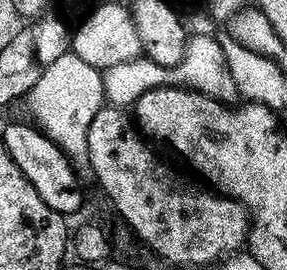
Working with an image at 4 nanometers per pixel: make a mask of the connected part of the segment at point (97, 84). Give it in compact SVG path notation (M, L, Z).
M73 52L56 58L48 66L40 81L26 95L31 119L46 133L54 144L60 146L69 161L77 167L89 165L90 126L92 118L104 106L102 74Z

